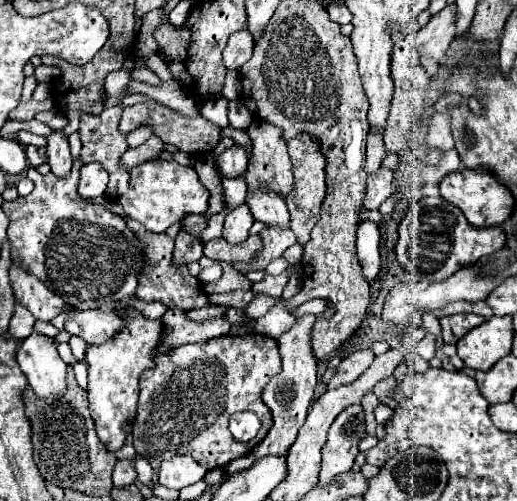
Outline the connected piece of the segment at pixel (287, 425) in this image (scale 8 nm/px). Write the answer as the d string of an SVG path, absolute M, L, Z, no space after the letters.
M309 313L301 315L301 317L297 317L297 323L277 339L281 359L283 359L283 369L279 375L275 375L265 385L265 389L261 393L263 403L271 409L273 427L269 429L267 437L253 449L257 459L271 455L271 453L281 453L281 455L287 453L287 449L293 445L293 441L299 433L299 427L305 423L307 411L313 401L313 389L317 385L317 377L315 377L317 375L317 357L313 355L313 349L311 349L311 329L313 329L315 321L317 321L315 315L309 315Z

